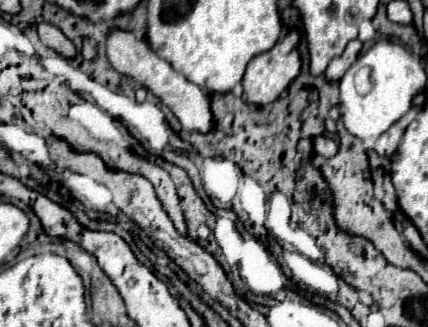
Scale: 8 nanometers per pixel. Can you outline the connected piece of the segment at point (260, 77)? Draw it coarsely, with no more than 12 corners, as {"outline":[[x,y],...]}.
{"outline":[[300,30],[254,56],[242,78],[250,104],[274,102],[302,70]]}

